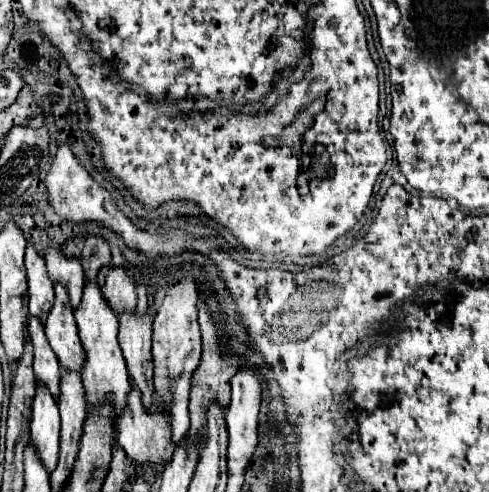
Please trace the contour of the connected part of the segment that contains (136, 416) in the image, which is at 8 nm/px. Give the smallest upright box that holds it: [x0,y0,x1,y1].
[118,388,174,476]

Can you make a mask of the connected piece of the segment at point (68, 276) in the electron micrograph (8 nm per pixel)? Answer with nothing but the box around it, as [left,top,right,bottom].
[46,248,84,310]

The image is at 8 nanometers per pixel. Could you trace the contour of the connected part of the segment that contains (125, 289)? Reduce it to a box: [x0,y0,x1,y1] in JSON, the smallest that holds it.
[96,268,136,314]

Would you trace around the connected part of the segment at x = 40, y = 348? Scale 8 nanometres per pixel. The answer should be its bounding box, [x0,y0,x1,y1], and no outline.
[28,318,60,402]

